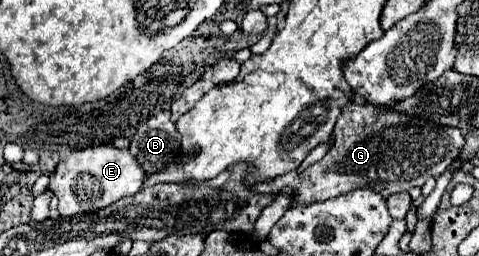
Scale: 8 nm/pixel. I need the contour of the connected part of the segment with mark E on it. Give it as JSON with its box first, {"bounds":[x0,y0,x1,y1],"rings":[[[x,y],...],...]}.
{"bounds":[49,145,145,217],"rings":[[[97,145],[77,151],[59,161],[55,173],[51,175],[49,189],[59,199],[59,213],[71,217],[83,211],[97,211],[103,209],[121,197],[135,195],[145,179],[145,171],[131,159],[127,149],[117,149],[113,145]]]}

